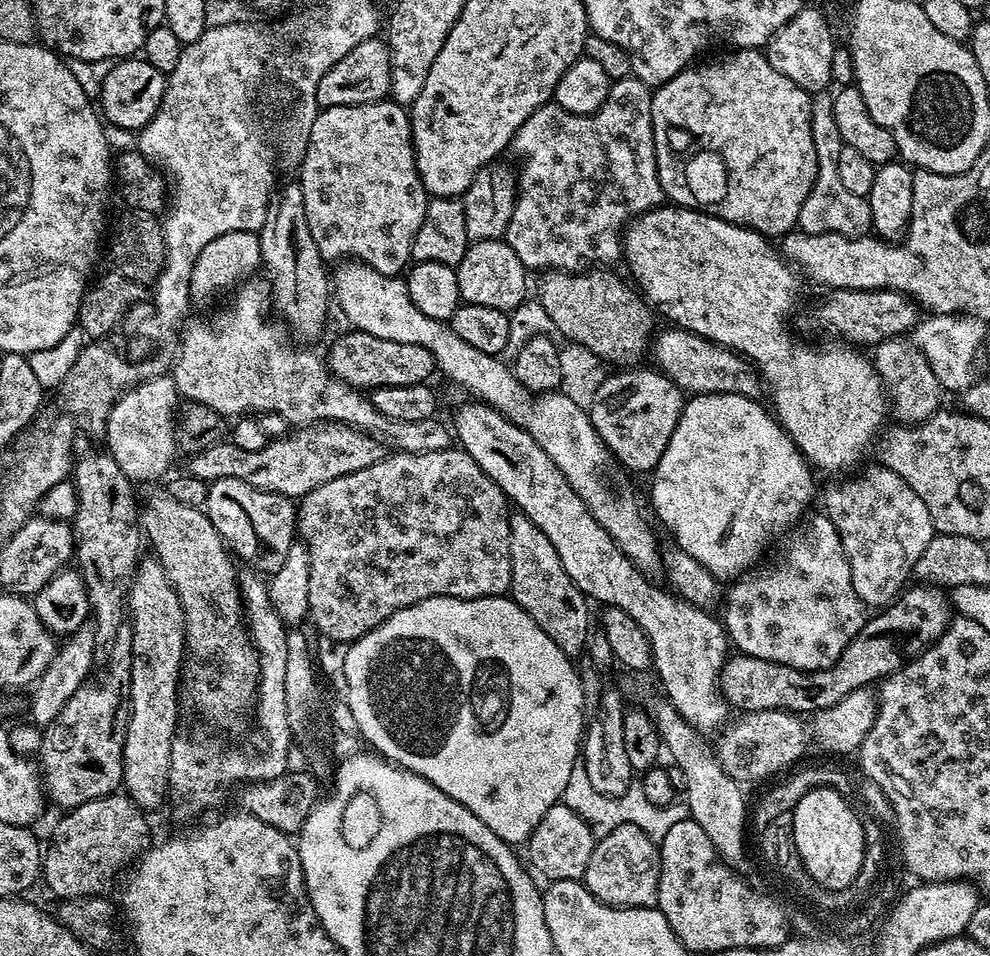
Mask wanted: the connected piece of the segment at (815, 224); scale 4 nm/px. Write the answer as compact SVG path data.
M816 94L811 97L811 101L810 130L816 147L818 170L814 186L810 190L806 202L802 202L802 210L798 214L799 231L806 234L837 232L843 236L851 237L869 235L872 232L872 211L867 199L858 194L850 194L850 190L846 190L846 186L842 186L842 178L838 178L838 154L842 147L842 141L838 134L838 126L834 123L832 96Z

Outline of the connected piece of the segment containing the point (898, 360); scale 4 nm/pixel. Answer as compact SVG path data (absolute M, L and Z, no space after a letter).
M908 338L883 340L875 345L874 363L880 375L880 383L884 386L887 399L890 401L890 412L897 416L904 426L915 426L928 420L941 407L942 389L930 362L922 354L920 347Z

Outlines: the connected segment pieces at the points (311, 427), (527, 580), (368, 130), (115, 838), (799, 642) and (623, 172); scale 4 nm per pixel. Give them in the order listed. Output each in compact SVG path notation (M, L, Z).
M305 424L292 430L289 436L280 436L277 440L269 439L262 450L238 450L230 442L221 442L206 450L189 455L188 472L203 482L221 480L222 478L238 478L242 482L250 482L250 486L261 488L267 492L276 492L280 496L299 498L310 490L322 486L322 482L334 482L334 478L342 478L342 474L354 474L354 470L366 470L366 466L374 466L374 462L384 459L385 445L370 434L358 430L349 424Z
M520 511L509 515L510 534L510 570L512 571L512 587L510 599L530 614L534 622L567 654L569 658L576 655L588 644L588 604L589 597L574 586L570 574L562 566L558 558L558 550L550 543L550 538L530 522Z
M385 98L373 104L334 106L317 111L304 161L298 169L298 183L306 206L306 222L321 259L344 262L351 258L387 276L400 276L409 267L414 234L418 234L422 218L426 218L430 197L416 169L412 122L405 105Z
M113 794L80 804L61 816L52 841L42 852L43 883L48 883L49 890L61 901L83 901L86 896L102 895L141 851L140 839L148 832L145 813L128 795Z
M827 514L807 516L793 524L783 537L784 553L772 569L761 567L752 574L757 576L737 579L729 587L733 587L729 592L727 589L726 599L722 604L722 623L729 641L735 647L737 644L740 647L737 649L743 655L766 658L766 662L794 666L803 672L817 672L832 668L834 662L842 658L846 646L850 646L853 638L864 628L866 605L854 590L854 582L850 578L850 562L840 541L840 531L836 529L834 522L830 522Z
M627 76L615 81L612 89L608 91L606 102L597 112L590 114L574 114L554 102L543 104L516 132L516 137L512 139L511 151L516 151L520 155L520 180L516 189L516 205L514 214L510 214L508 228L504 231L503 239L518 254L525 269L540 268L539 270L559 269L561 272L577 273L587 269L589 266L612 266L615 260L619 261L622 256L622 233L626 225L633 218L641 216L651 208L661 207L665 203L666 197L664 187L660 184L658 170L656 169L656 151L654 150L654 134L652 133L652 94L653 89L649 85L642 83L635 76Z

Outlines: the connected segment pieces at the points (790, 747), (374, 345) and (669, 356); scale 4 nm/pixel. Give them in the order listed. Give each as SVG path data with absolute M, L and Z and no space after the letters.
M762 710L746 712L737 717L736 721L733 719L715 737L717 740L714 755L722 770L739 782L764 780L767 776L782 771L787 764L794 763L803 754L804 747L807 746L808 740L810 741L810 732L805 721L803 724L800 721L803 719L795 712Z
M348 330L345 336L333 342L326 355L326 363L332 375L357 390L414 386L431 381L432 372L434 376L437 371L434 358L422 346L410 346L410 342L390 342L390 338L378 338L355 330Z
M665 327L665 332L657 331L650 344L650 354L656 359L655 367L669 376L680 391L685 394L705 396L706 394L738 394L759 397L762 381L755 368L731 348L723 348L701 336L695 336L685 328Z

